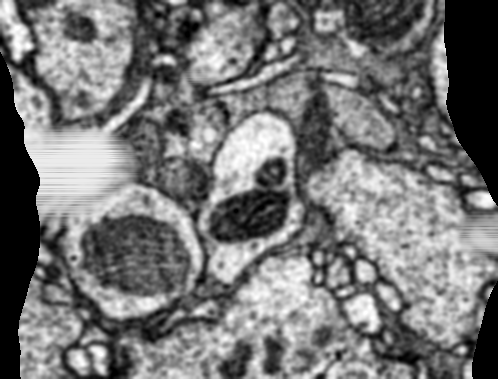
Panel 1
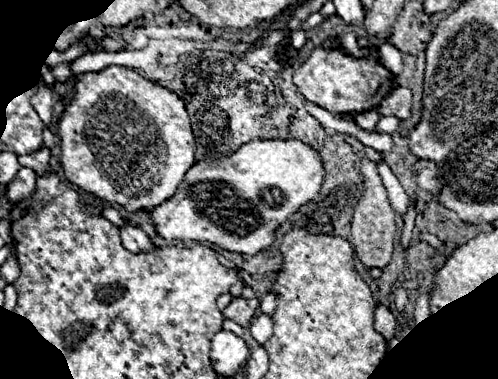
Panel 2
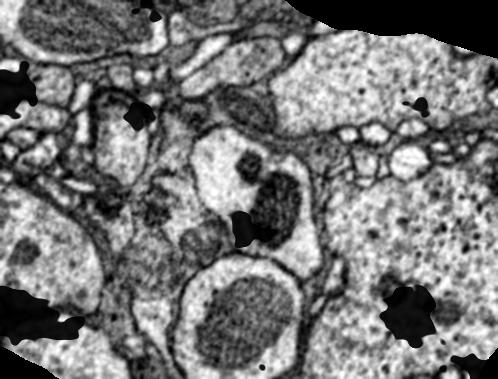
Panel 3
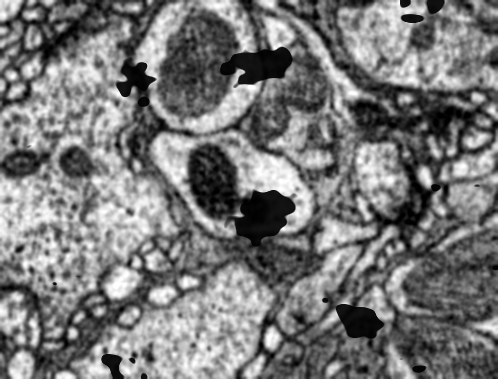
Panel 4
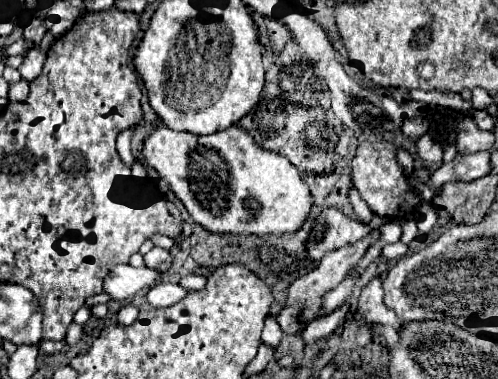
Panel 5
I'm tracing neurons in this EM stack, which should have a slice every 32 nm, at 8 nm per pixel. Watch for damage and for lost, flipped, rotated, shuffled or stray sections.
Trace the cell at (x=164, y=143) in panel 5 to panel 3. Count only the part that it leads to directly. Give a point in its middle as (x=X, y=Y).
(x=264, y=195)

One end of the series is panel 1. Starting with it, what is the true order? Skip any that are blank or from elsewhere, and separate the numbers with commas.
1, 2, 3, 4, 5

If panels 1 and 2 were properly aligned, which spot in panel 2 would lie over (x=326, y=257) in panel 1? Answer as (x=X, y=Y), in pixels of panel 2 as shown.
(x=247, y=292)

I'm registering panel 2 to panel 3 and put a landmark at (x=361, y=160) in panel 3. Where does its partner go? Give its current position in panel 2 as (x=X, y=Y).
(x=243, y=305)

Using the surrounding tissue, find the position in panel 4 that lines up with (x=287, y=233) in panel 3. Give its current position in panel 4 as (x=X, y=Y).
(x=196, y=167)

